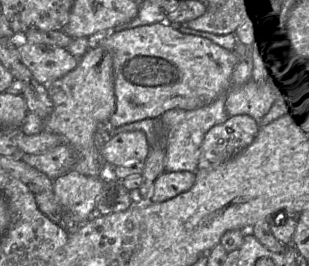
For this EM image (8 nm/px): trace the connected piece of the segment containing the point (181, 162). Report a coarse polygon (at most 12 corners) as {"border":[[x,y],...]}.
{"border":[[225,95],[160,116],[165,170],[198,169],[205,134],[229,119]]}

